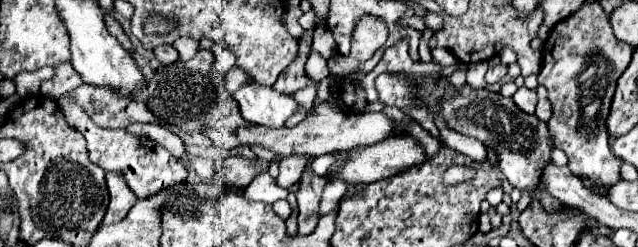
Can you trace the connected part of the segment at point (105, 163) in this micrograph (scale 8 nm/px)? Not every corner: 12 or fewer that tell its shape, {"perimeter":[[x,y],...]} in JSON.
{"perimeter":[[69,94],[66,122],[89,160],[117,166],[139,200],[187,180],[185,164],[149,138],[97,126]]}

